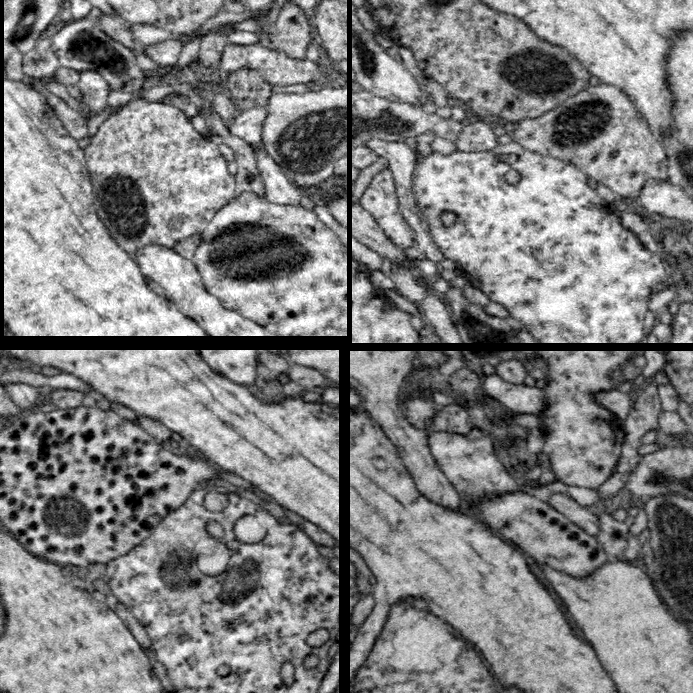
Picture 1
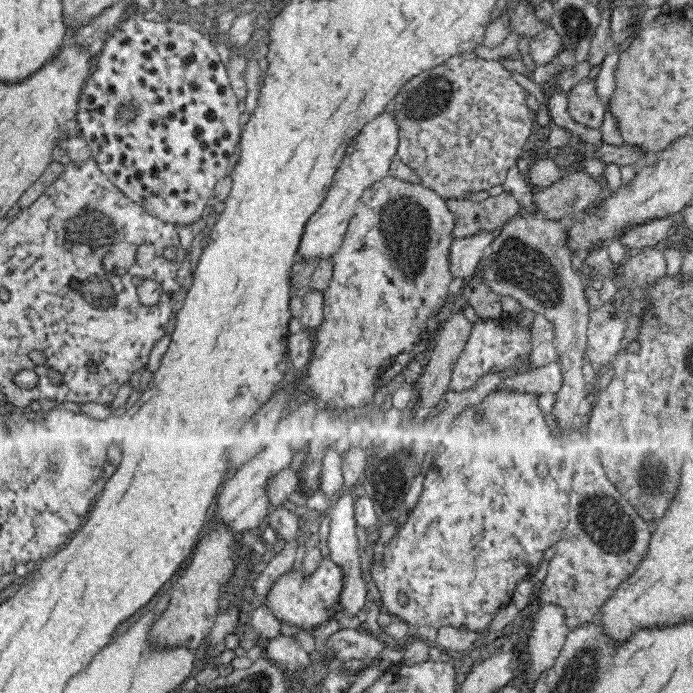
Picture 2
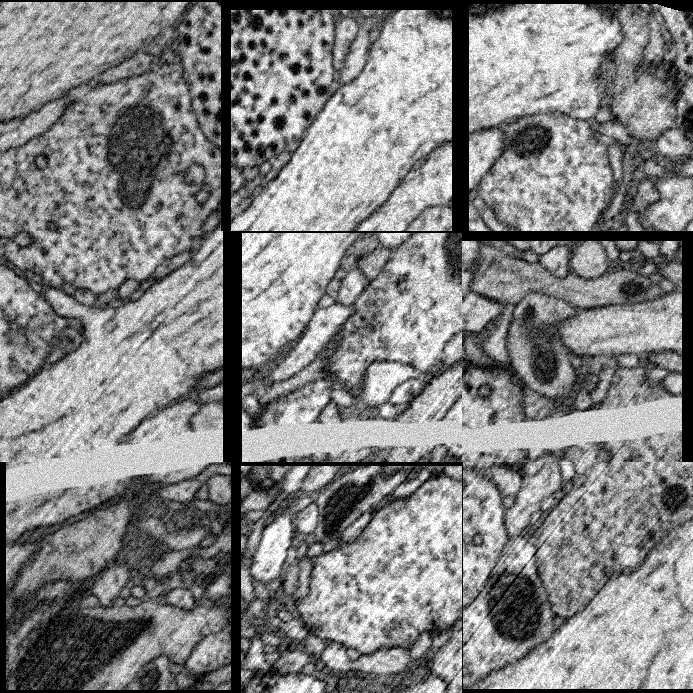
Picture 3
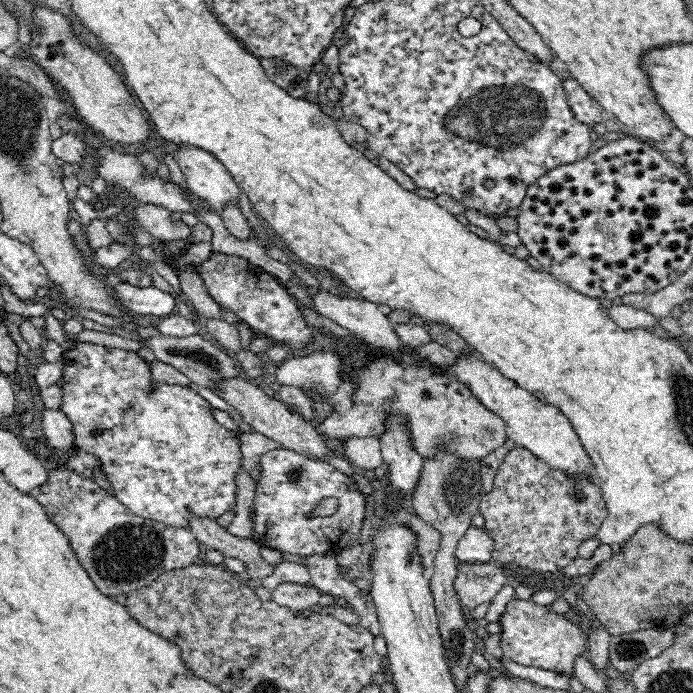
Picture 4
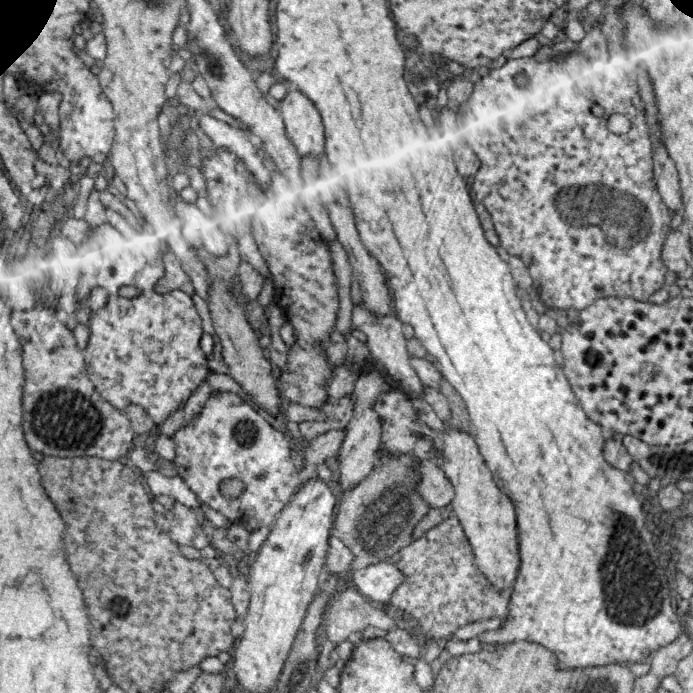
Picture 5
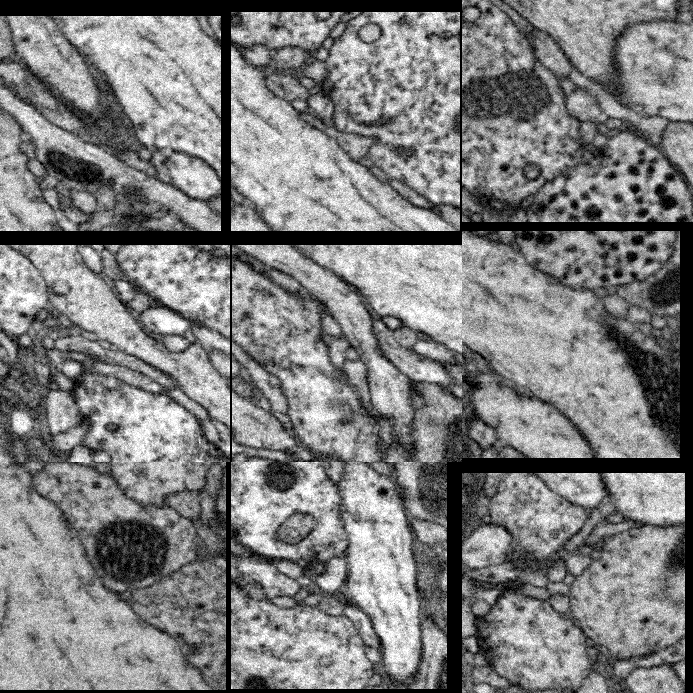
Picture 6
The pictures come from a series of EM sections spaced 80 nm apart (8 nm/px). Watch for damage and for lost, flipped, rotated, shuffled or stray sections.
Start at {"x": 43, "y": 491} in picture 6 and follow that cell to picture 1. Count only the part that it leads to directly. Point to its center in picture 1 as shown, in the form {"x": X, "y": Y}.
{"x": 600, "y": 131}

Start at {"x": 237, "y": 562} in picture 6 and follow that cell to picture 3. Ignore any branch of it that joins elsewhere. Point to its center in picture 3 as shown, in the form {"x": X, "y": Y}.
{"x": 581, "y": 455}

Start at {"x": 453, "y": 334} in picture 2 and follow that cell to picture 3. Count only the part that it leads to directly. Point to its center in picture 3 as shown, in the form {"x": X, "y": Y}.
{"x": 428, "y": 407}

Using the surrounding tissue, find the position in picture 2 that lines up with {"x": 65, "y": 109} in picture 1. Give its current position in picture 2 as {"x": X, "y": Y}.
{"x": 509, "y": 24}

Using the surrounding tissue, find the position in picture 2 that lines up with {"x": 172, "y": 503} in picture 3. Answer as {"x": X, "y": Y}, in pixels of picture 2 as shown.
{"x": 241, "y": 553}

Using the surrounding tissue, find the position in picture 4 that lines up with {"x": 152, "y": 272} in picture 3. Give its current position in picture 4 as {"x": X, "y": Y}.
{"x": 377, "y": 153}

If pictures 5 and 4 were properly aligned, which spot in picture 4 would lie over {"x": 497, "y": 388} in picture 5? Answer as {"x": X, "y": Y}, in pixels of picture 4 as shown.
{"x": 492, "y": 315}

